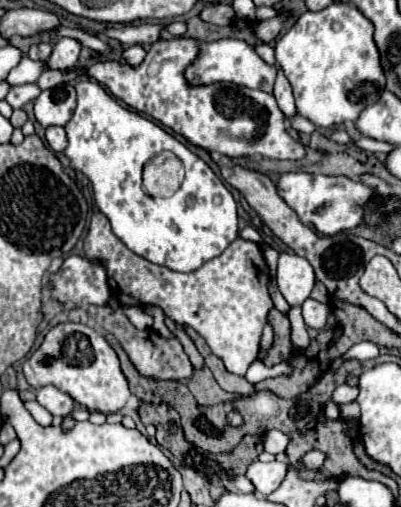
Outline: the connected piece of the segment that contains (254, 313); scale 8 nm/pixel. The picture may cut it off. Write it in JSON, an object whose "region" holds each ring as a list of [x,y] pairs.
{"region":[[[96,211],[90,219],[84,251],[86,257],[106,263],[112,297],[122,307],[132,305],[132,301],[140,301],[140,305],[156,305],[176,323],[190,325],[204,337],[212,353],[224,361],[230,373],[244,375],[248,365],[258,357],[260,333],[266,325],[268,311],[274,307],[268,291],[270,269],[260,245],[238,237],[222,255],[210,259],[200,269],[178,273],[168,267],[154,265],[124,247],[124,243],[116,239],[108,219]]]}

